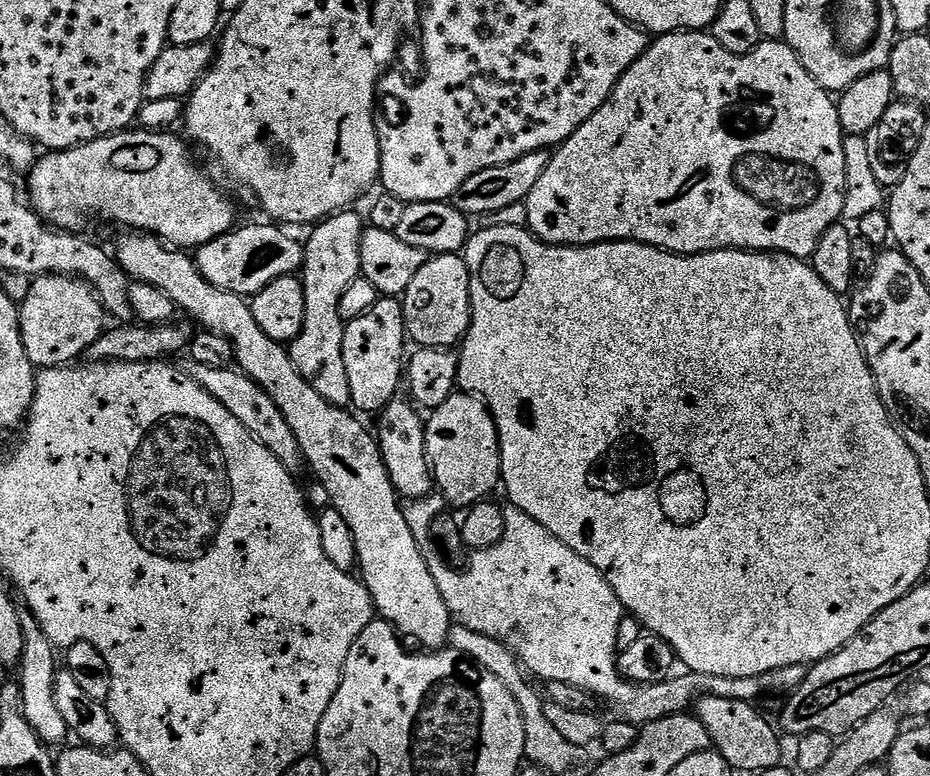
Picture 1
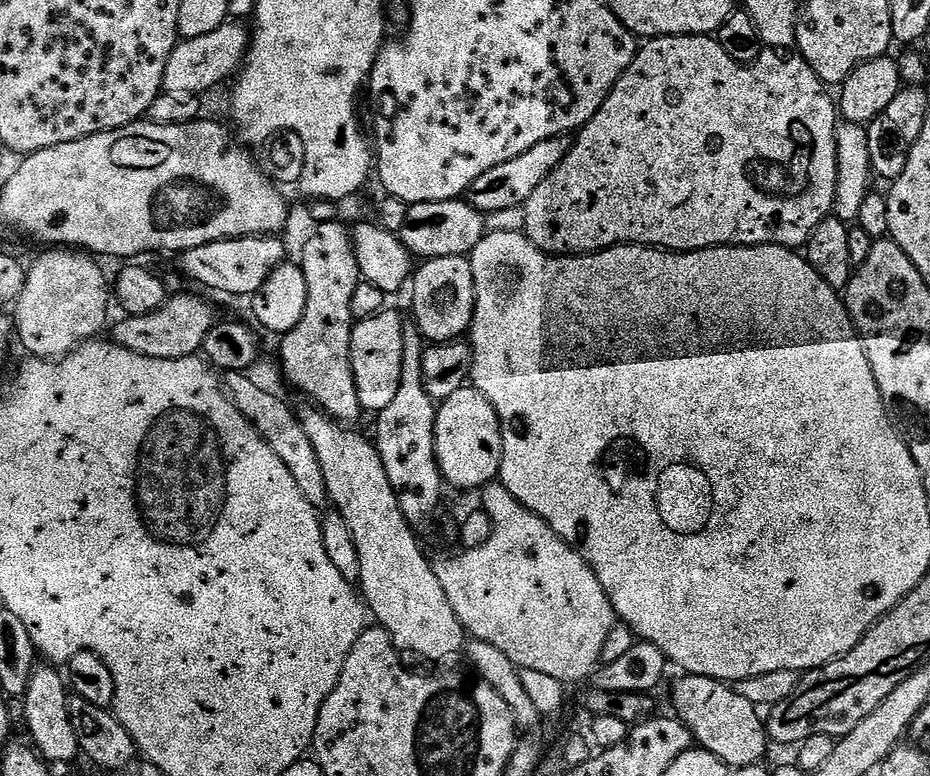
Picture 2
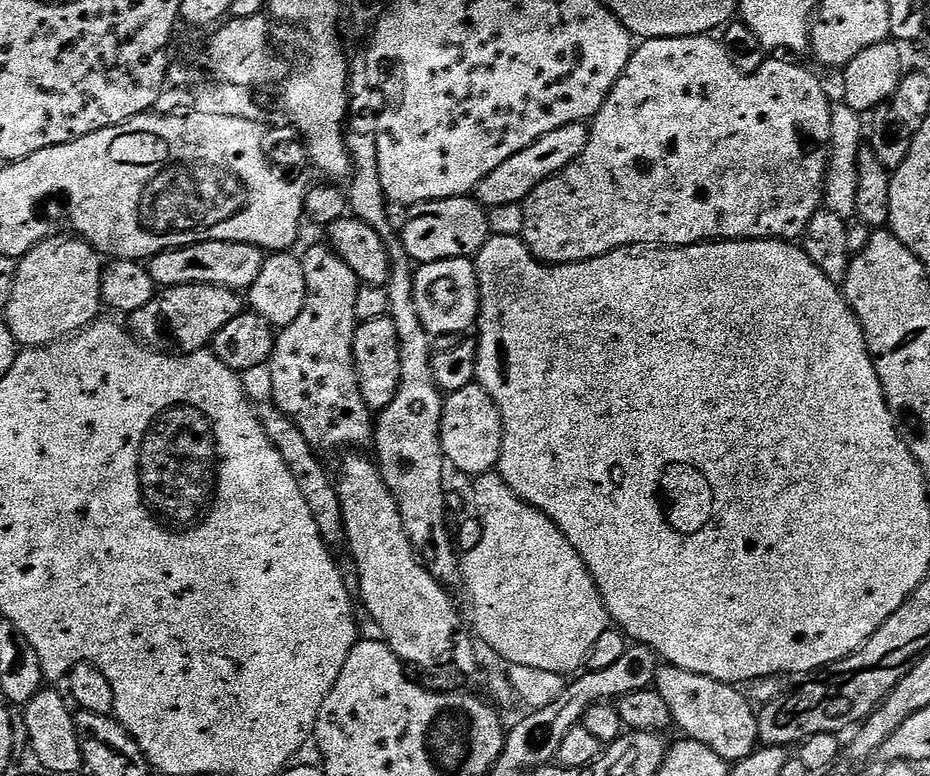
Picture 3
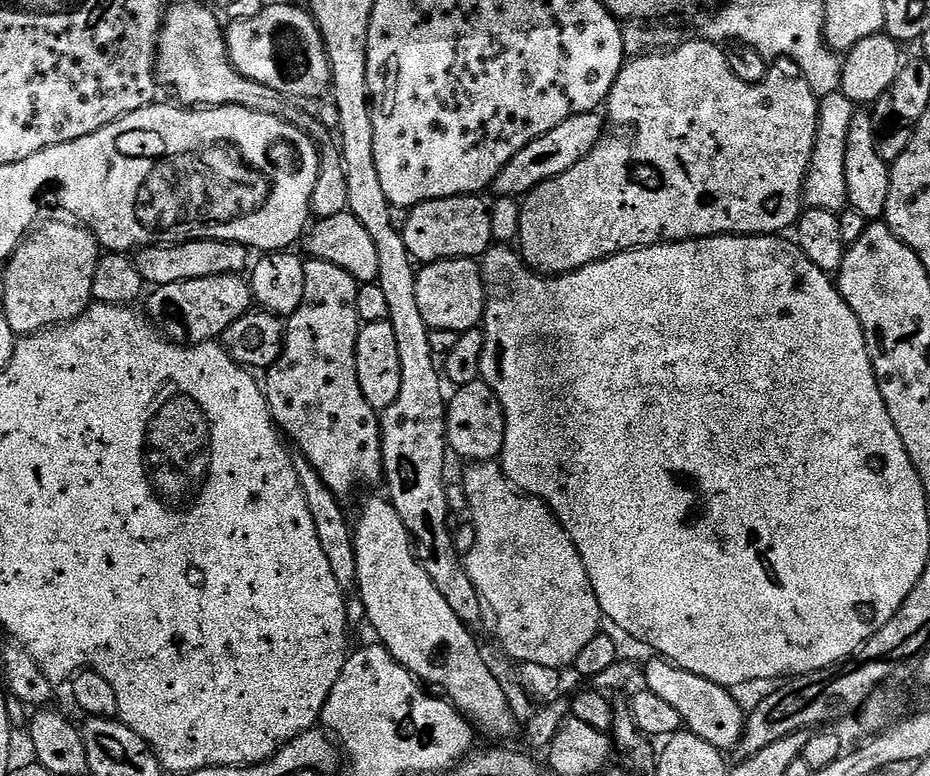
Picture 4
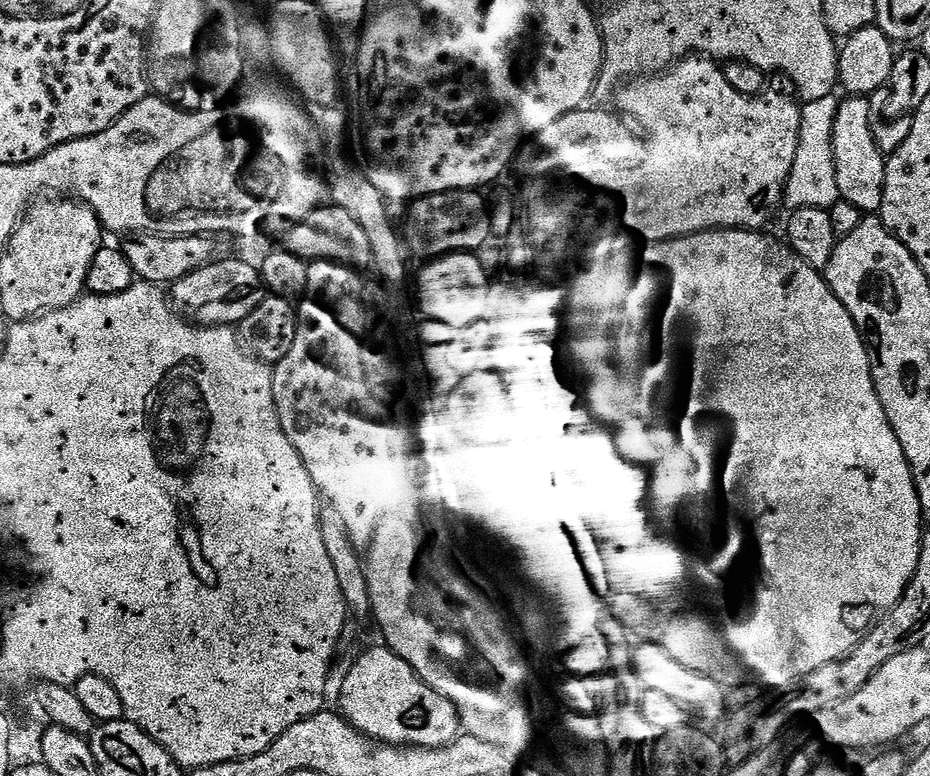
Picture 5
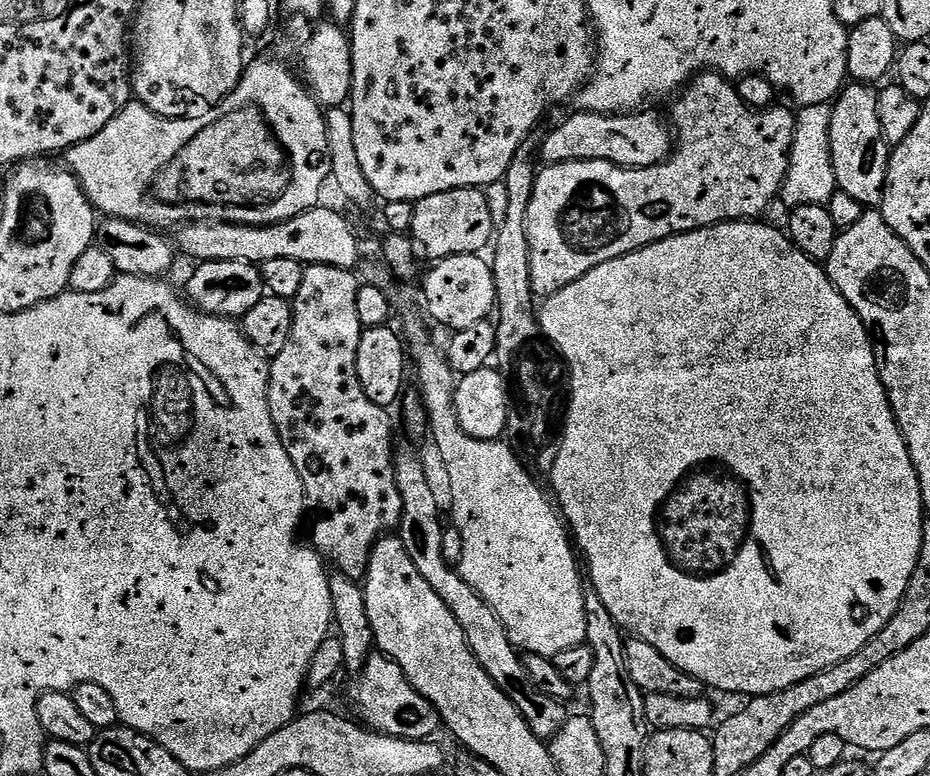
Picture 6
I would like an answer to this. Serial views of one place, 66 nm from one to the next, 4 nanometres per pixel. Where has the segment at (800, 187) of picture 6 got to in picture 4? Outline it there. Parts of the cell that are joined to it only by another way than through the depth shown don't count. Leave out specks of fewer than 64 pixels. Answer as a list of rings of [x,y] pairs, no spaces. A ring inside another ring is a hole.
[[[841,91],[819,97],[819,101],[818,134],[804,183],[804,204],[810,208],[830,210],[839,214],[849,207],[846,186],[846,138],[850,138],[850,122],[854,122],[858,108]]]

